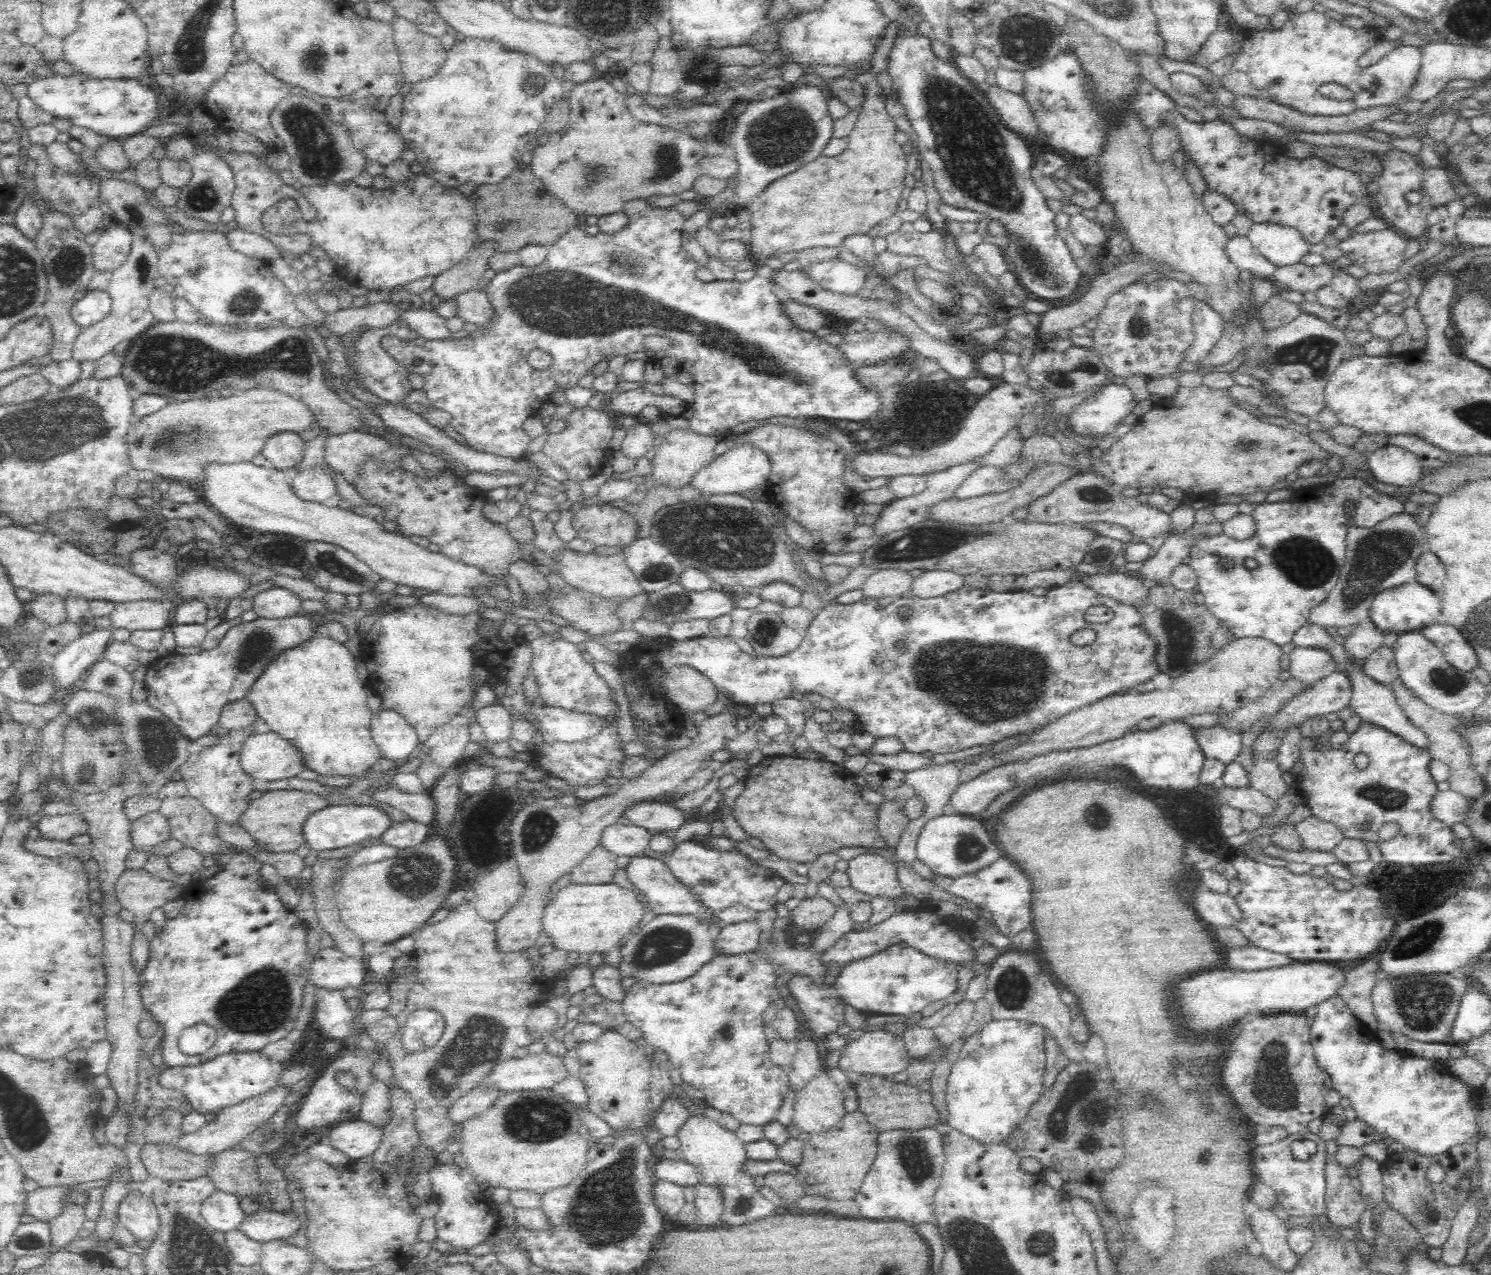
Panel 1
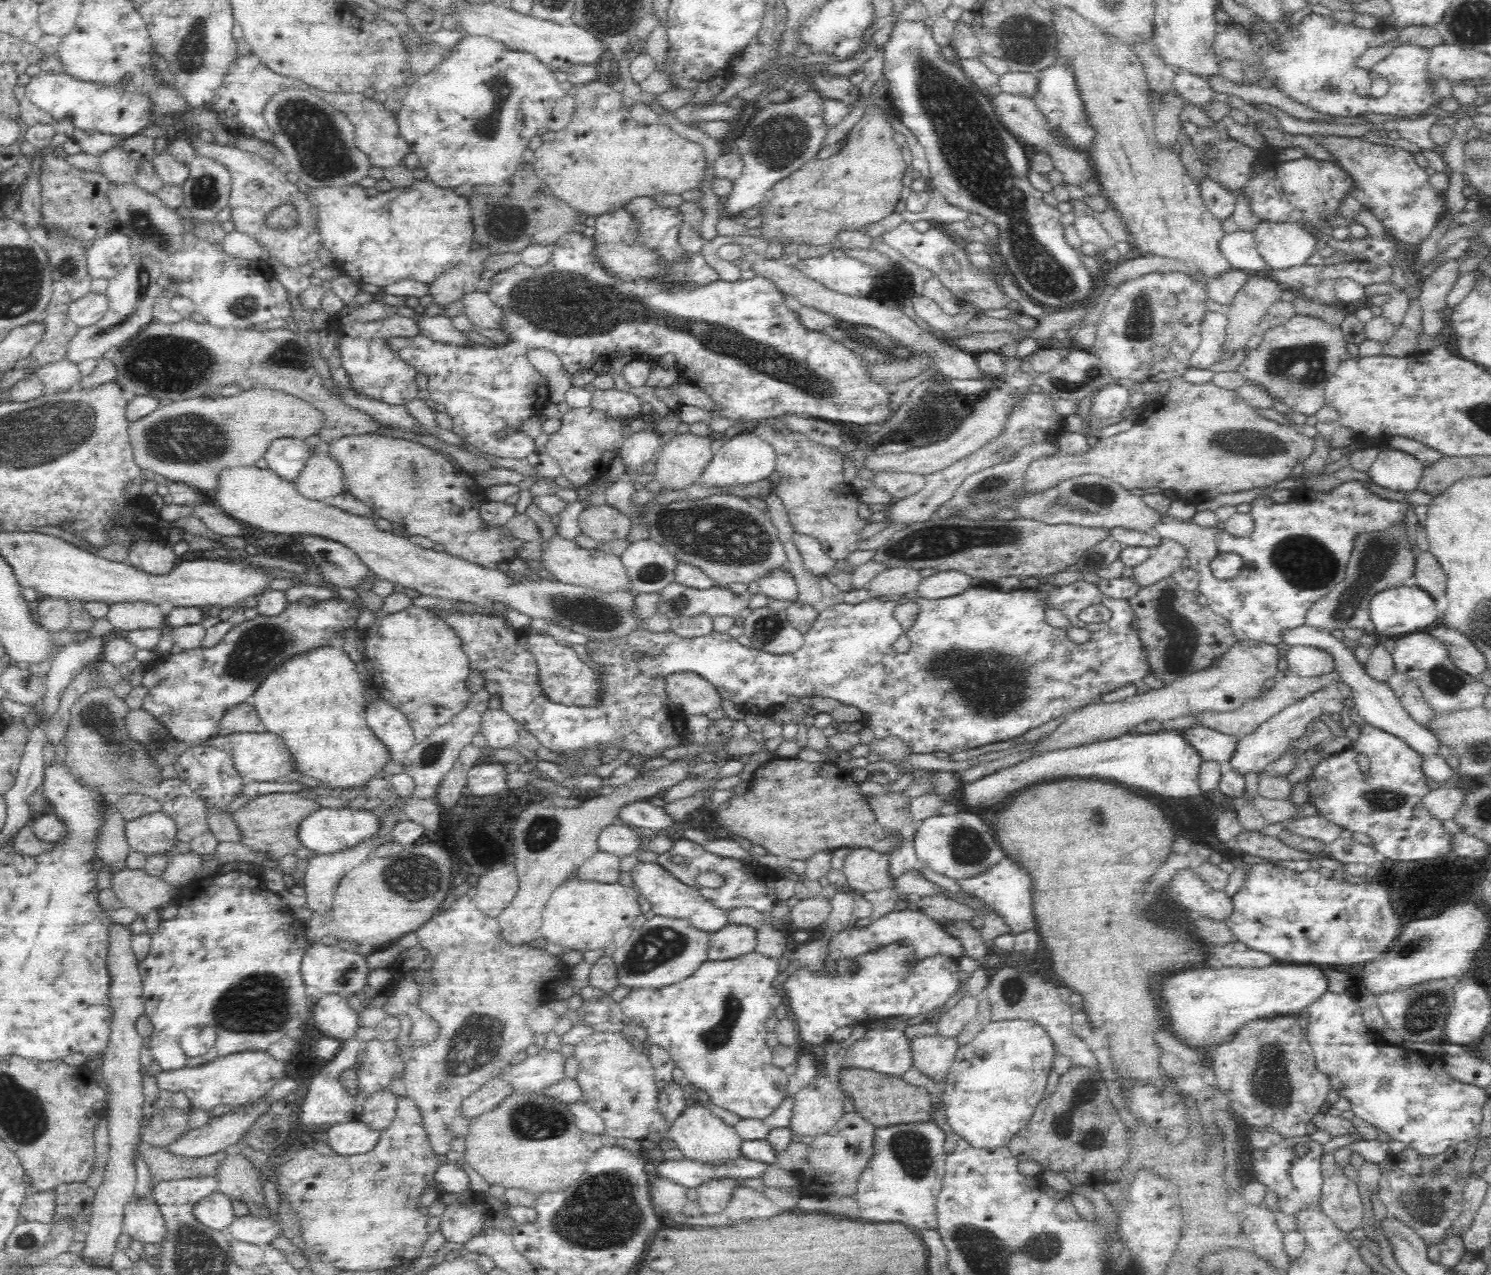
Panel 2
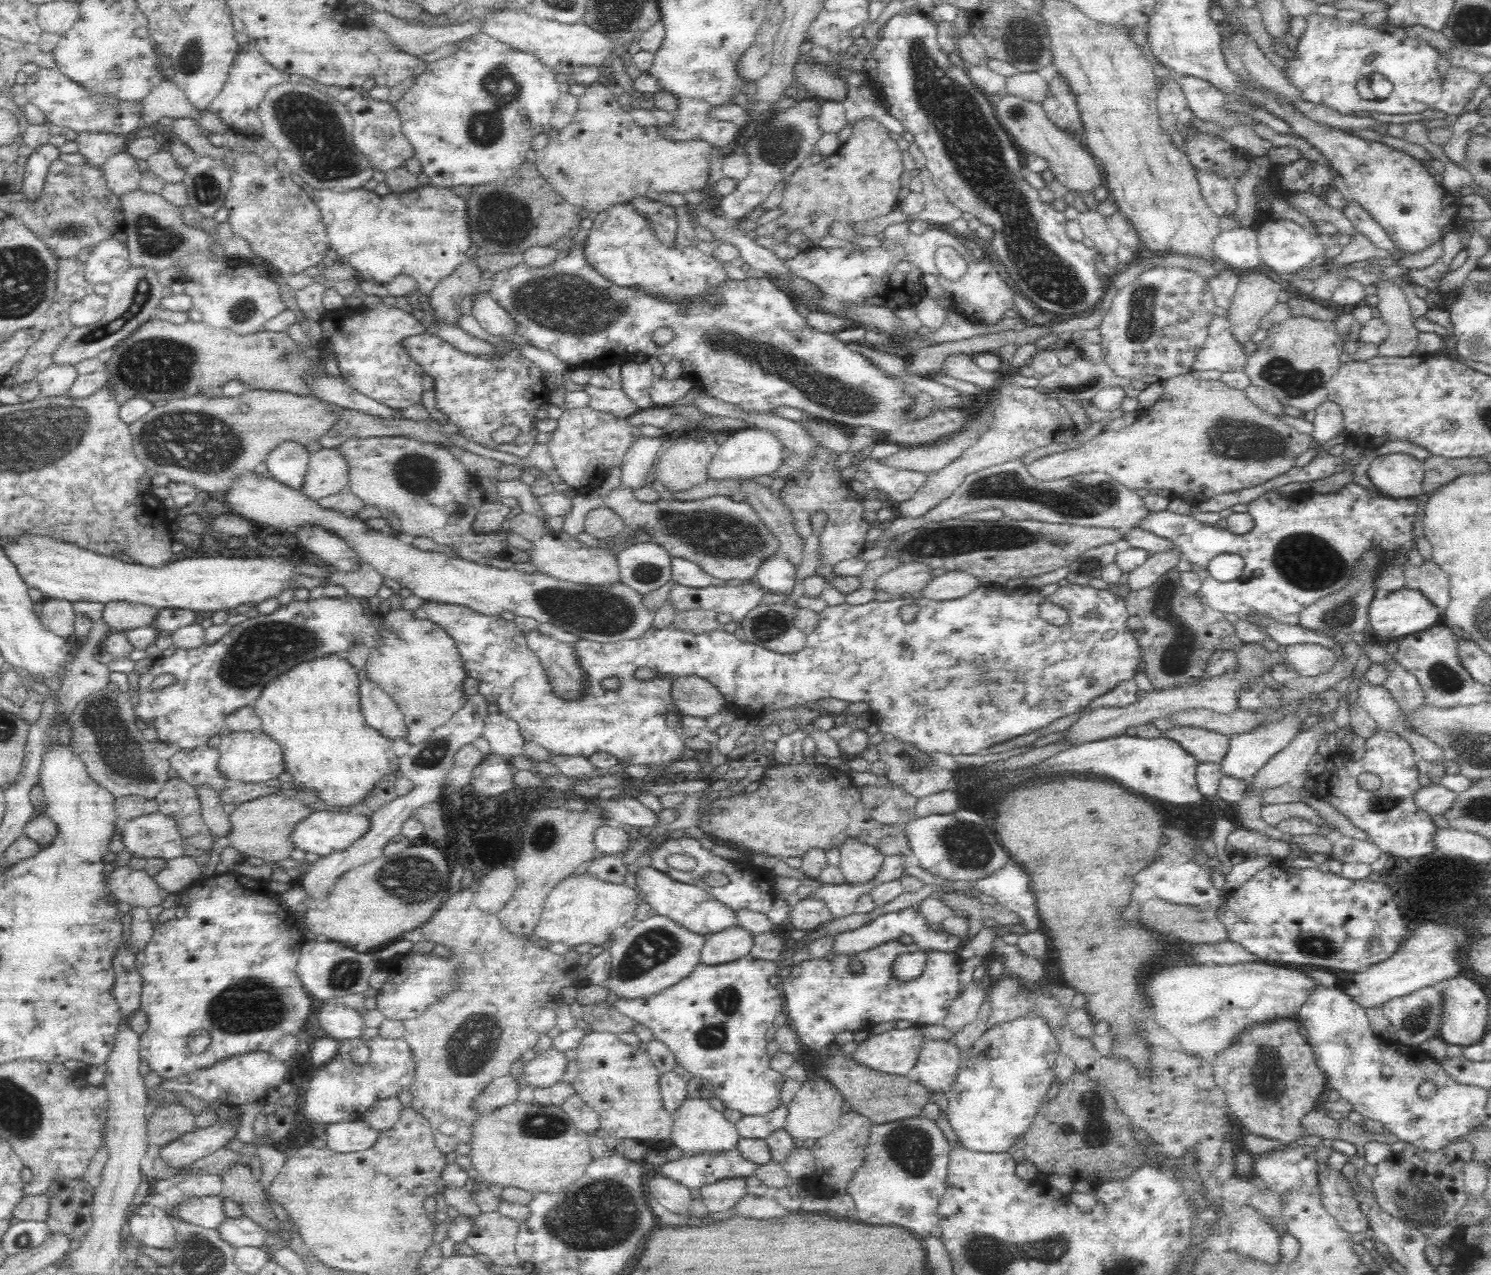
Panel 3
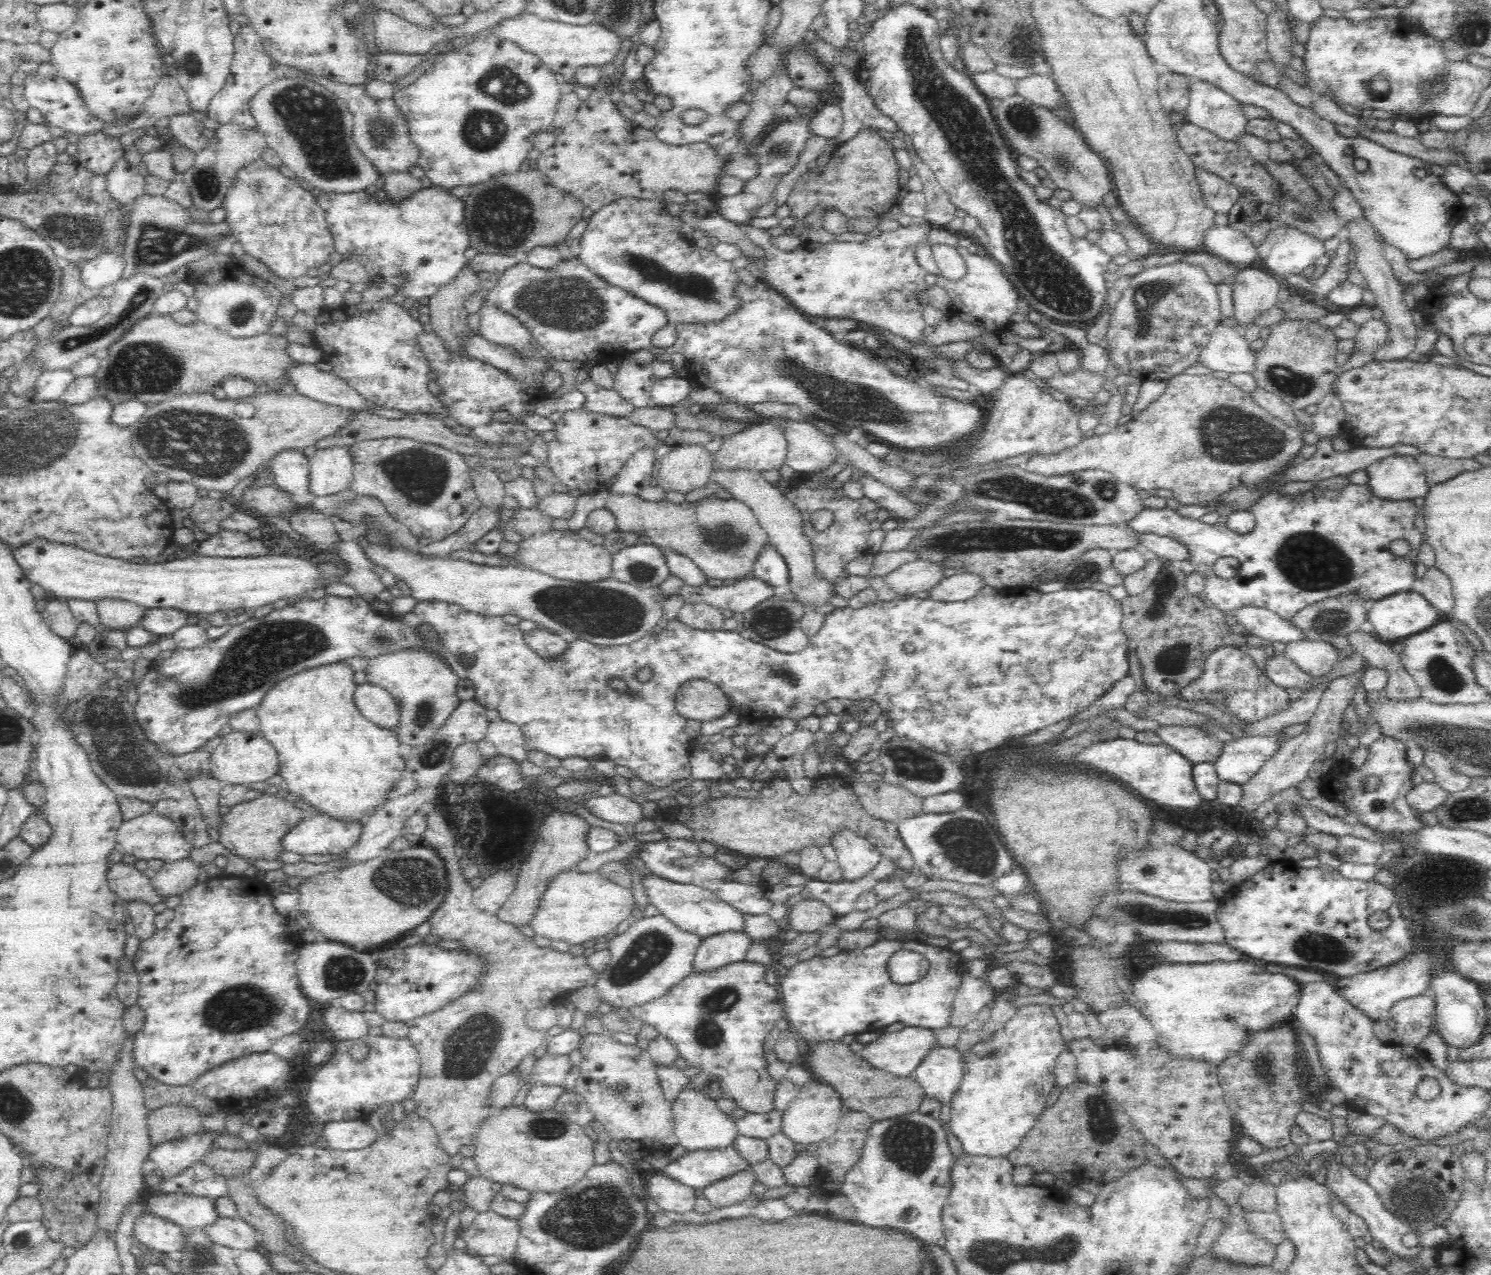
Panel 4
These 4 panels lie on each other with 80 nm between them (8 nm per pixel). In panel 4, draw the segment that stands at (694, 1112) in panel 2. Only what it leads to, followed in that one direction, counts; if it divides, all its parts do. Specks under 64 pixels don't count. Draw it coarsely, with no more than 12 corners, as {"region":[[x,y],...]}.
{"region":[[688,1085],[673,1102],[686,1153],[732,1147],[737,1123]]}

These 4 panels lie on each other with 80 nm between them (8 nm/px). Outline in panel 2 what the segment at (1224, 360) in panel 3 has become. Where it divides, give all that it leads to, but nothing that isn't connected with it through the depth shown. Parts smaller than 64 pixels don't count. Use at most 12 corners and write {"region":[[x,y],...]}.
{"region":[[1207,310],[1202,316],[1201,342],[1189,365],[1208,368],[1220,362],[1227,316]]}

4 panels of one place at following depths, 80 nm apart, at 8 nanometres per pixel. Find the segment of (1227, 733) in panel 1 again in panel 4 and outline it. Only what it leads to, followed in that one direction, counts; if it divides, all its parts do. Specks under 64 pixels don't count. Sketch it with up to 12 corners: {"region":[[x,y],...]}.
{"region":[[1167,726],[1160,742],[1196,765],[1216,763],[1225,744],[1200,727]]}

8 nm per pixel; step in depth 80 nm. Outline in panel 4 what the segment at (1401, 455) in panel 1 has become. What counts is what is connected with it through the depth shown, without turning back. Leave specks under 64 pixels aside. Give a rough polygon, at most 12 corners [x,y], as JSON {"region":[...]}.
{"region":[[1394,455],[1366,468],[1380,498],[1427,495],[1423,468],[1413,456]]}

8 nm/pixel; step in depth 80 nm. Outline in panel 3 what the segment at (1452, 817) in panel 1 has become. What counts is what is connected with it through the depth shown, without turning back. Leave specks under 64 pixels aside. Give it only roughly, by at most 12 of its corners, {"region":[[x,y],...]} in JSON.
{"region":[[1435,782],[1418,791],[1418,808],[1445,817],[1458,792]]}

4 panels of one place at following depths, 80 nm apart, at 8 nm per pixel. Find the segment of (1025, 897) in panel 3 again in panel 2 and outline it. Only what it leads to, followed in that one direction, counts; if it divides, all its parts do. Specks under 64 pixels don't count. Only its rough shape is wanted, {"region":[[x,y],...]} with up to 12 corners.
{"region":[[1008,857],[957,881],[1012,935],[1036,926],[1030,878]]}

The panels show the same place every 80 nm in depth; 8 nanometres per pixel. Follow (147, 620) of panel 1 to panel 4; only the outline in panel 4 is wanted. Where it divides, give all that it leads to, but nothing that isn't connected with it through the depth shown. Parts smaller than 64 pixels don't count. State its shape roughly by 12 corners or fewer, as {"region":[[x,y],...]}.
{"region":[[120,599],[97,602],[108,631],[139,626],[147,608]]}

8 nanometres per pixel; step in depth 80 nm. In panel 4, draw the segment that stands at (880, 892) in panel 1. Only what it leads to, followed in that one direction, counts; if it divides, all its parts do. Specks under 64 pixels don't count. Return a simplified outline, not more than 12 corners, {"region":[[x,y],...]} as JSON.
{"region":[[852,830],[833,836],[844,881],[866,878],[881,852]]}

